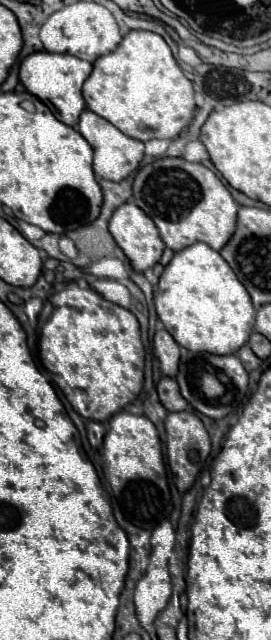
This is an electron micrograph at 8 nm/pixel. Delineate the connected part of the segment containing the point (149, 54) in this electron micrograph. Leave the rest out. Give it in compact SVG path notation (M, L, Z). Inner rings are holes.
M144 30L128 32L114 52L106 54L104 58L98 58L94 62L94 70L88 76L88 80L84 82L82 94L84 94L86 106L94 114L98 114L104 120L108 120L110 124L114 124L122 134L136 138L140 142L146 142L152 138L166 138L166 140L178 138L180 132L190 124L194 110L196 110L192 82L182 74L168 44L164 42L162 36L158 36L154 32L144 32Z

